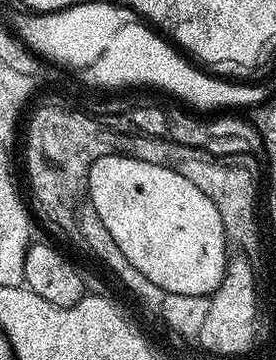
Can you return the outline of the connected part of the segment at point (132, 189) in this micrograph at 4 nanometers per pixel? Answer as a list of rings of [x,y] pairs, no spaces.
[[[106,156],[93,162],[87,186],[89,203],[105,222],[113,242],[117,242],[125,258],[141,270],[145,278],[166,294],[210,297],[222,285],[229,259],[229,239],[221,216],[217,206],[183,177],[178,167],[145,162],[132,156]]]

